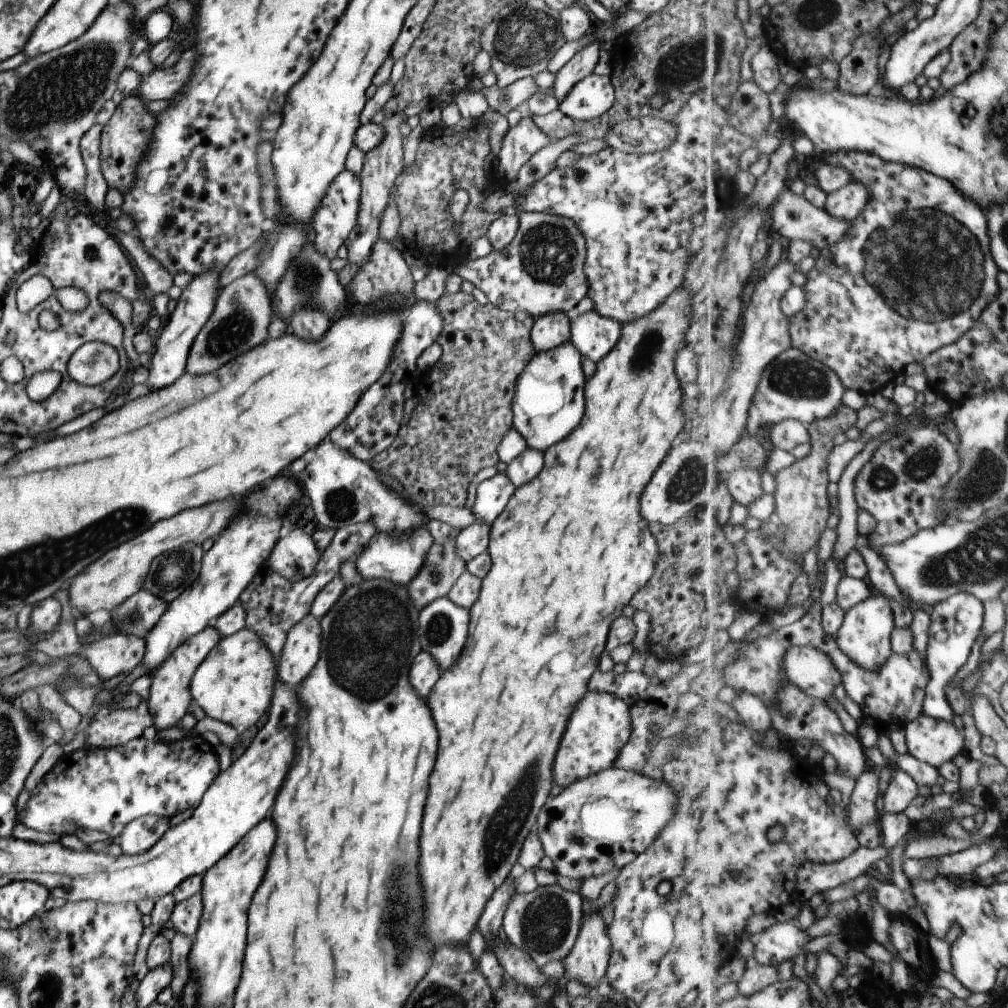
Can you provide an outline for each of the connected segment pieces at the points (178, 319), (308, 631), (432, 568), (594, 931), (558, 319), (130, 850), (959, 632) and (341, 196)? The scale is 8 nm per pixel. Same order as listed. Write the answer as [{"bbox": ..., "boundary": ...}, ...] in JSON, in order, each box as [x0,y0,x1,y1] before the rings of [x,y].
[{"bbox":[145,266,223,392],"boundary":[[[220,266],[208,273],[194,277],[193,282],[190,282],[190,286],[182,291],[182,295],[177,300],[176,309],[169,314],[161,333],[156,337],[156,352],[154,352],[154,358],[151,360],[152,365],[149,367],[150,376],[145,382],[151,391],[160,392],[168,386],[174,385],[174,382],[177,382],[185,374],[187,359],[194,340],[214,311],[217,296],[220,293],[217,281],[222,268],[223,266]]]},{"bbox":[277,615,321,684],"boundary":[[[307,615],[289,632],[282,648],[277,672],[282,683],[301,684],[320,657],[321,622]]]},{"bbox":[406,533,467,610],"boundary":[[[452,533],[443,543],[431,545],[420,573],[406,588],[418,610],[435,599],[446,597],[456,580],[467,571],[467,562],[457,553],[457,533]]]},{"bbox":[564,910,612,991],"boundary":[[[597,910],[583,918],[574,947],[564,960],[566,980],[578,980],[595,991],[607,972],[612,953],[606,924]]]},{"bbox":[531,311,570,351],"boundary":[[[555,311],[536,319],[531,331],[531,342],[535,351],[548,351],[570,341],[570,317],[570,314]]]},{"bbox":[119,815,170,855],"boundary":[[[145,815],[125,827],[119,845],[124,855],[140,855],[155,846],[170,828],[168,818]]]},{"bbox":[924,592,986,722],"boundary":[[[961,592],[946,600],[940,602],[936,608],[933,608],[932,630],[930,630],[930,644],[928,650],[929,669],[932,673],[932,680],[927,688],[926,702],[924,703],[924,714],[938,718],[938,720],[948,720],[952,722],[954,709],[948,696],[948,686],[950,682],[958,676],[958,672],[968,664],[976,642],[982,635],[986,618],[985,602],[972,593]]]},{"bbox":[312,169,361,260],"boundary":[[[345,169],[332,182],[321,206],[314,216],[312,230],[314,231],[313,250],[331,260],[337,257],[339,248],[346,243],[350,232],[356,227],[361,198],[361,181],[350,170]]]}]

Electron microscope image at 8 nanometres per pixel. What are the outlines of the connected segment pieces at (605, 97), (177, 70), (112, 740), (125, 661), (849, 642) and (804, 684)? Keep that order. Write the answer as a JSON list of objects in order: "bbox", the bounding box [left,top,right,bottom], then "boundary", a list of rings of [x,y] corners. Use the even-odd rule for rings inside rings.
[{"bbox":[559,74,615,122],"boundary":[[[590,74],[580,80],[559,102],[566,117],[581,122],[602,117],[615,102],[615,89],[609,76]]]},{"bbox":[135,48,194,102],"boundary":[[[188,48],[188,52],[182,54],[176,66],[156,68],[150,74],[142,75],[135,94],[140,96],[142,102],[170,101],[186,85],[192,66],[194,66],[194,50]]]},{"bbox":[85,702,154,749],"boundary":[[[146,702],[137,708],[101,707],[85,729],[85,738],[90,747],[107,749],[142,737],[148,726],[154,726],[154,718]]]},{"bbox":[80,632,145,681],"boundary":[[[118,632],[82,645],[80,654],[90,662],[100,680],[105,681],[132,672],[142,662],[145,650],[144,638]]]},{"bbox":[837,595,897,672],"boundary":[[[872,595],[872,598],[868,598],[866,602],[858,604],[856,608],[846,613],[844,626],[837,636],[839,648],[864,670],[878,672],[894,656],[893,632],[896,629],[897,618],[892,602],[888,600],[887,595]]]},{"bbox":[783,646,844,700],"boundary":[[[795,646],[785,656],[783,666],[790,682],[820,700],[834,697],[836,688],[844,682],[832,656],[814,646]]]}]

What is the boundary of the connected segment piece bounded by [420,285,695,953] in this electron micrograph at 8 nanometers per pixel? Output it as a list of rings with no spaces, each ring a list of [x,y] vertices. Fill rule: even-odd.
[[[685,285],[678,286],[668,298],[652,313],[644,318],[622,326],[621,338],[617,346],[601,362],[597,363],[595,374],[586,381],[586,414],[578,424],[578,430],[552,446],[544,454],[544,468],[542,472],[528,484],[519,487],[508,502],[506,509],[491,525],[490,541],[487,554],[492,556],[492,568],[488,576],[482,580],[480,598],[469,609],[470,636],[468,642],[452,668],[442,672],[440,680],[434,684],[432,694],[428,696],[428,706],[434,714],[434,722],[440,732],[440,750],[434,766],[434,774],[430,776],[430,790],[424,808],[422,820],[422,836],[420,836],[420,882],[424,892],[424,920],[422,920],[422,937],[426,938],[434,953],[444,946],[466,947],[469,944],[473,931],[477,928],[478,920],[490,901],[493,893],[509,878],[510,871],[519,858],[525,839],[536,829],[535,825],[542,806],[552,790],[553,763],[557,754],[558,744],[566,731],[568,718],[572,715],[576,702],[586,695],[588,684],[594,672],[599,667],[599,659],[605,651],[610,626],[622,611],[629,606],[636,593],[650,580],[654,574],[659,559],[659,546],[648,524],[640,516],[640,494],[644,486],[650,482],[652,474],[664,460],[666,452],[672,446],[672,440],[684,428],[684,414],[682,414],[682,392],[680,382],[676,378],[674,358],[678,350],[687,345],[686,335],[692,320],[692,298],[695,293],[690,292]]]

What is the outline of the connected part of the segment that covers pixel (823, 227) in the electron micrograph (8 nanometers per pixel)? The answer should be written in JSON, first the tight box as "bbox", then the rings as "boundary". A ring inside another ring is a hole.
{"bbox":[771,187,852,250],"boundary":[[[789,187],[785,192],[782,192],[782,196],[774,204],[771,214],[773,218],[772,228],[775,235],[787,237],[790,241],[804,239],[806,242],[810,242],[814,248],[820,250],[842,242],[852,230],[850,220],[842,220],[842,218],[832,216],[832,213],[828,212],[828,210],[818,208],[818,206],[810,202],[805,194],[795,194]]]}

